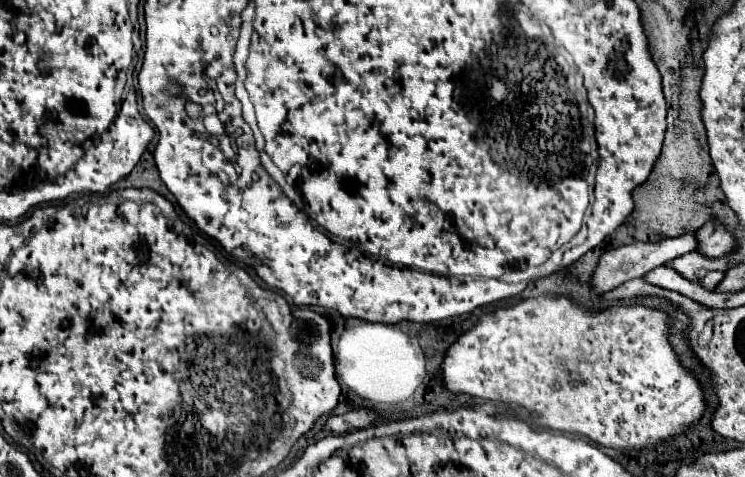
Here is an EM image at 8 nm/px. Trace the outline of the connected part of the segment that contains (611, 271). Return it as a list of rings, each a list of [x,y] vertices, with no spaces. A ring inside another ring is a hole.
[[[687,232],[687,234],[681,234],[677,238],[663,238],[659,242],[633,242],[633,244],[627,244],[627,246],[607,250],[599,260],[599,266],[593,274],[591,284],[593,284],[595,292],[609,292],[609,290],[621,286],[627,280],[645,276],[651,268],[663,266],[663,264],[667,264],[667,262],[671,262],[671,260],[675,260],[675,258],[687,254],[687,252],[697,250],[697,246],[699,246],[699,240],[697,240],[695,232]]]

